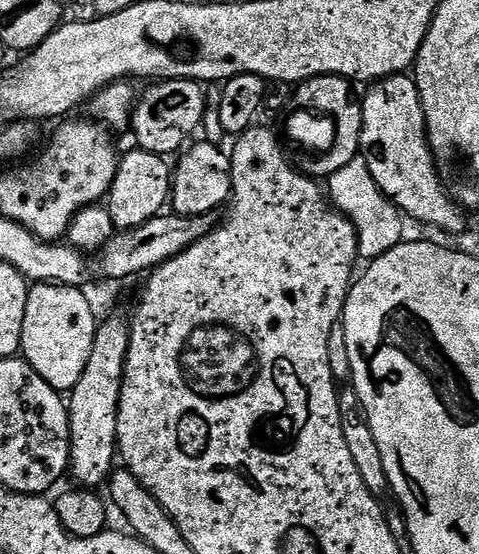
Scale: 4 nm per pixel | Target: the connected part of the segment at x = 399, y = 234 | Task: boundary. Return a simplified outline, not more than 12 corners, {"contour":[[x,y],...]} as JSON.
{"contour":[[365,157],[327,178],[366,262],[406,240],[406,218]]}

